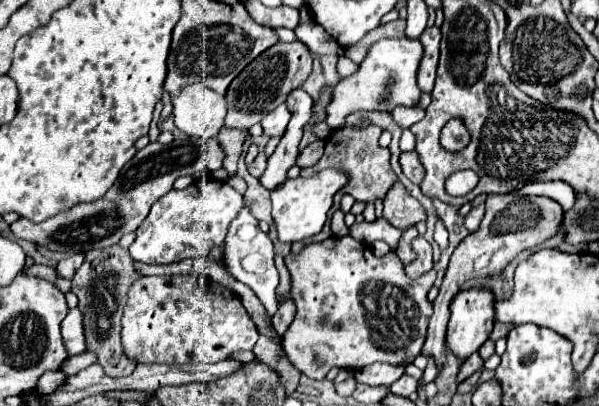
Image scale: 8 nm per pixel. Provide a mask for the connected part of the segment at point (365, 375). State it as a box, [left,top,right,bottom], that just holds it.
[355,364,405,386]

